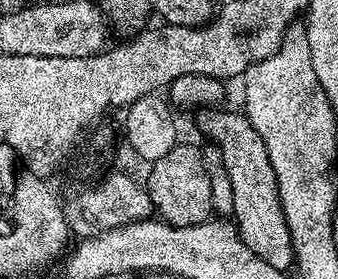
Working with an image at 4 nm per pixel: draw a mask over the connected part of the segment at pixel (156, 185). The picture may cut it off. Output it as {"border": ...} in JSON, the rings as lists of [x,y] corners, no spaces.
{"border":[[[178,142],[162,150],[149,171],[147,190],[153,202],[154,212],[173,227],[199,225],[214,214],[211,199],[210,178],[204,169],[202,152],[191,144]]]}

